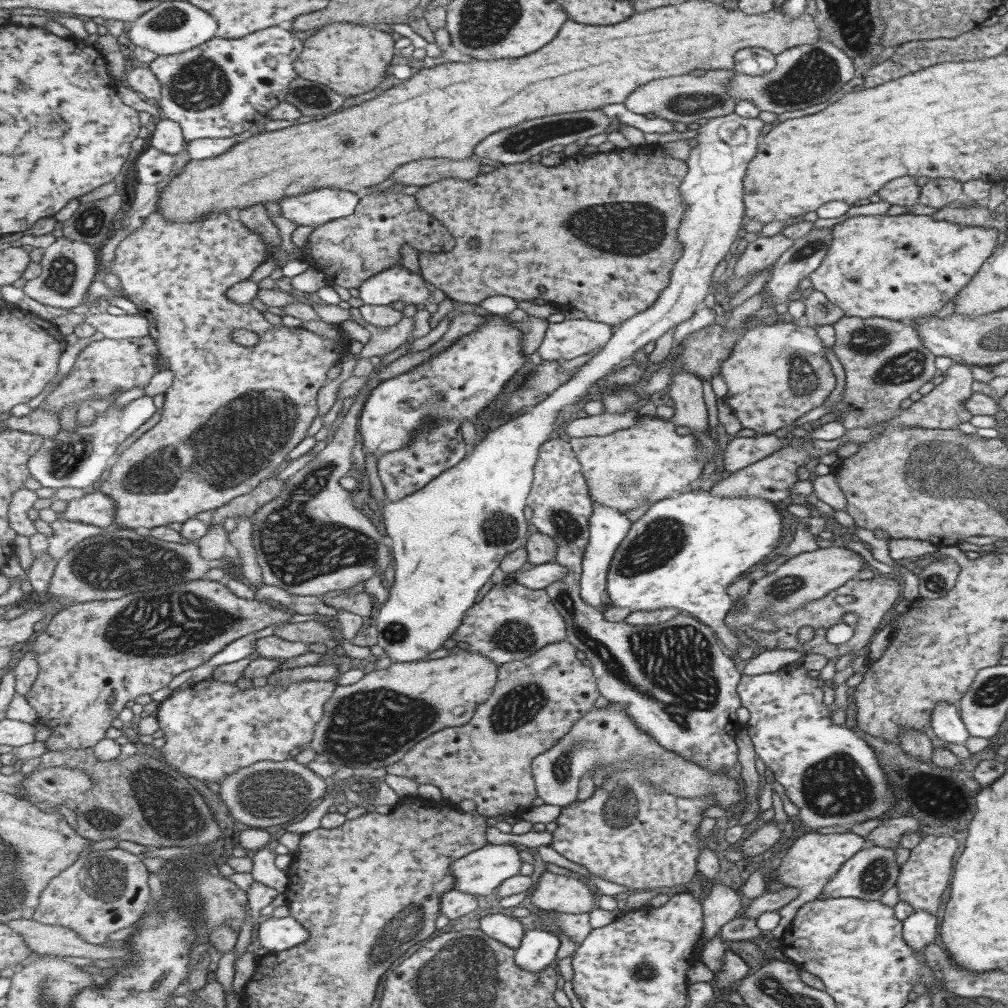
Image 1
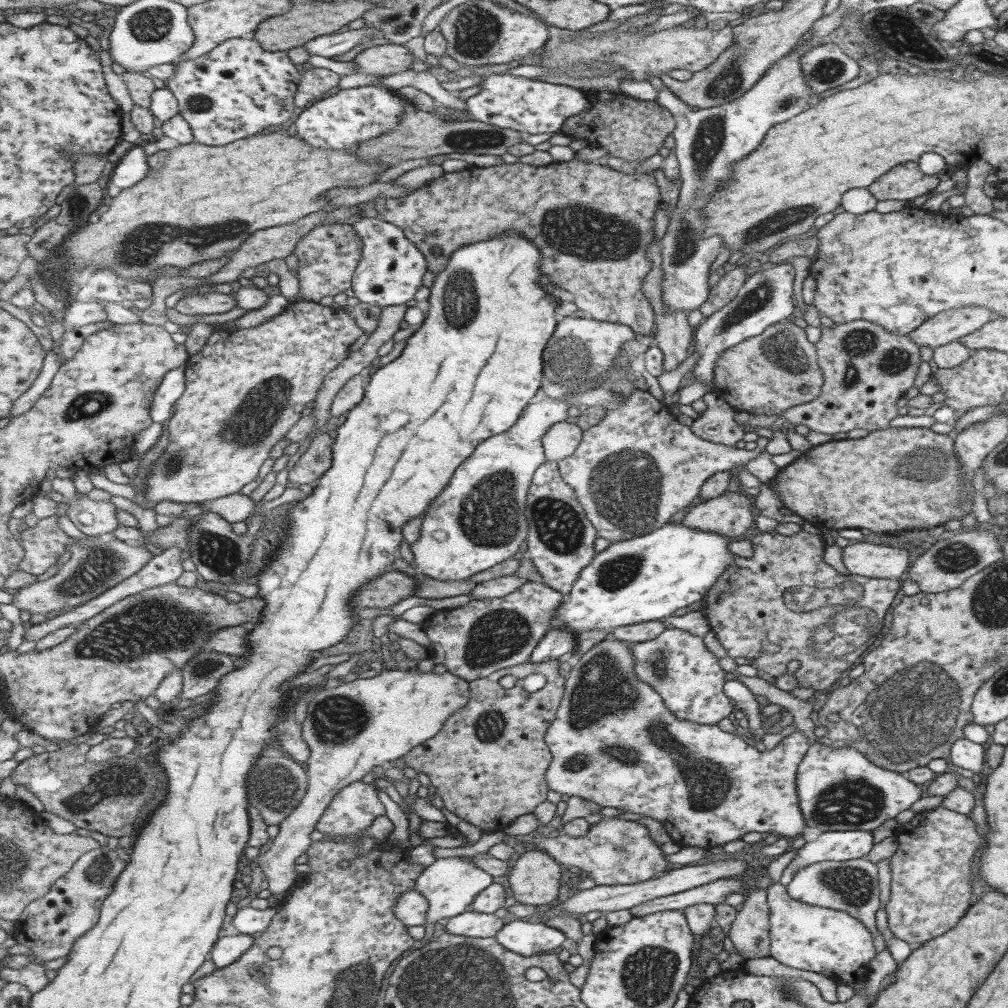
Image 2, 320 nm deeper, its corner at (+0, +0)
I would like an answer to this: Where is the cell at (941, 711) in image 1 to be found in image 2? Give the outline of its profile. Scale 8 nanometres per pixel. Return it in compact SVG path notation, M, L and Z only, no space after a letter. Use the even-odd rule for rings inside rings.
M961 737L950 746L949 760L953 766L971 770L977 778L982 772L986 771L984 764L984 751L986 745Z

